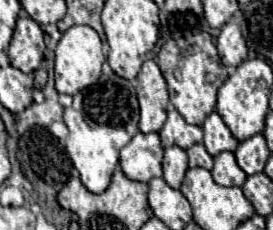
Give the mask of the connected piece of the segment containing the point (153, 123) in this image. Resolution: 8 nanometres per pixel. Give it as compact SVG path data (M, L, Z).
M148 59L138 73L136 95L140 101L140 131L152 133L160 131L166 121L166 107L168 107L168 89L166 81L158 69L158 65Z

